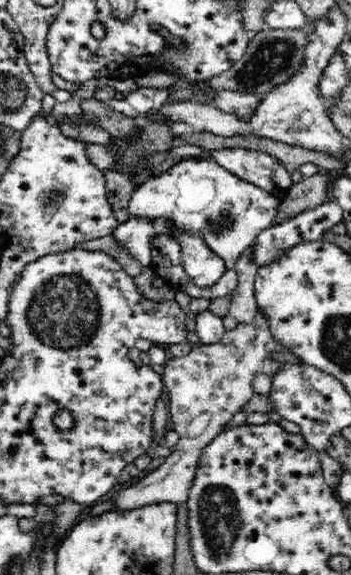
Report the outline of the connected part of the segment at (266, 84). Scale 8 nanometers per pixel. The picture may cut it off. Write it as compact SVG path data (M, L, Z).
M308 18L307 25L300 30L294 29L274 29L266 28L260 32L254 33L250 44L244 56L232 65L231 69L220 73L206 81L215 91L218 90L236 90L246 93L256 93L264 95L270 93L277 85L289 81L300 71L304 65L304 50L310 35L316 29L316 20Z

